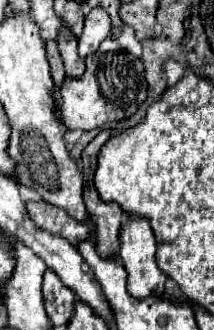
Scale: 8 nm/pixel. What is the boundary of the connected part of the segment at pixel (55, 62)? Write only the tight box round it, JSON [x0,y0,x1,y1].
[46,41,66,87]

